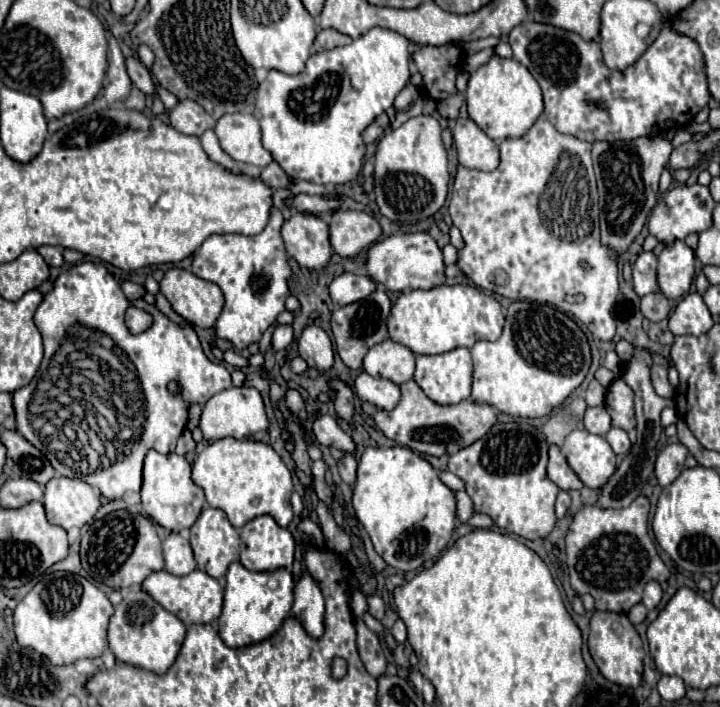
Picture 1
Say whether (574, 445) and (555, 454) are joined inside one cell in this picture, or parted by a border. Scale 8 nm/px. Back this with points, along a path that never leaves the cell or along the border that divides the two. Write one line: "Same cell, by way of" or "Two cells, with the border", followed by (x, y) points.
Two cells, with the border (561, 448), (562, 453), (566, 456), (568, 465), (570, 465), (585, 486)

